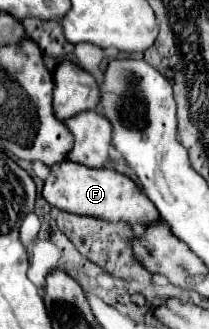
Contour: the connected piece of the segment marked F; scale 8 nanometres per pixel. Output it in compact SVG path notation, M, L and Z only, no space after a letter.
M63 160L63 164L55 164L51 168L51 174L43 186L43 198L59 210L67 210L79 216L95 216L107 222L127 222L131 226L133 224L147 226L161 220L155 204L151 204L151 200L129 176L109 168L87 168L71 160Z

